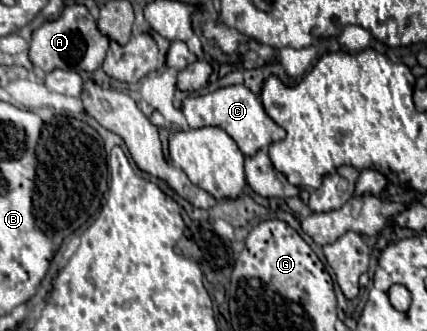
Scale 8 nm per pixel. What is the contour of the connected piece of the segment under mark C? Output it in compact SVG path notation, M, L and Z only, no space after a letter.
M227 86L227 88L219 88L211 94L205 96L195 96L195 98L187 98L183 102L183 114L189 122L191 128L203 128L203 126L217 126L221 130L225 130L235 144L239 146L239 150L245 156L253 156L255 152L267 148L273 142L279 142L285 138L285 130L281 126L277 126L263 110L263 104L257 100L257 96L245 88L245 86Z

